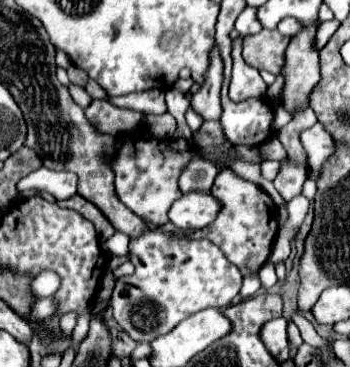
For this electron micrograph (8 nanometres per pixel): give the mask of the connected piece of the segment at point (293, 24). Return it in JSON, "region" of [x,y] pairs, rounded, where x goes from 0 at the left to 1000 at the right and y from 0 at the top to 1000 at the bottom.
{"region":[[[814,46],[797,68],[791,68],[791,84],[797,90],[809,90],[809,95],[820,95],[820,101],[831,101],[831,95],[843,95],[849,84],[854,84],[854,57],[849,52],[837,52],[837,46]]]}

